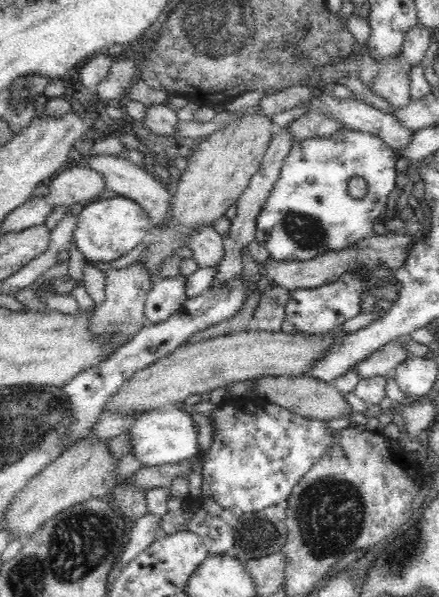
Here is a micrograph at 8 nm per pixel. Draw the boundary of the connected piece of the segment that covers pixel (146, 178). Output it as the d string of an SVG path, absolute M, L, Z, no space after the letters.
M118 154L94 155L88 161L81 165L87 166L89 169L98 172L104 180L105 189L115 191L117 195L133 199L138 205L149 215L151 225L158 228L167 226L171 222L169 219L169 209L171 206L172 195L168 188L153 177L149 168L137 167L132 161L118 156Z

